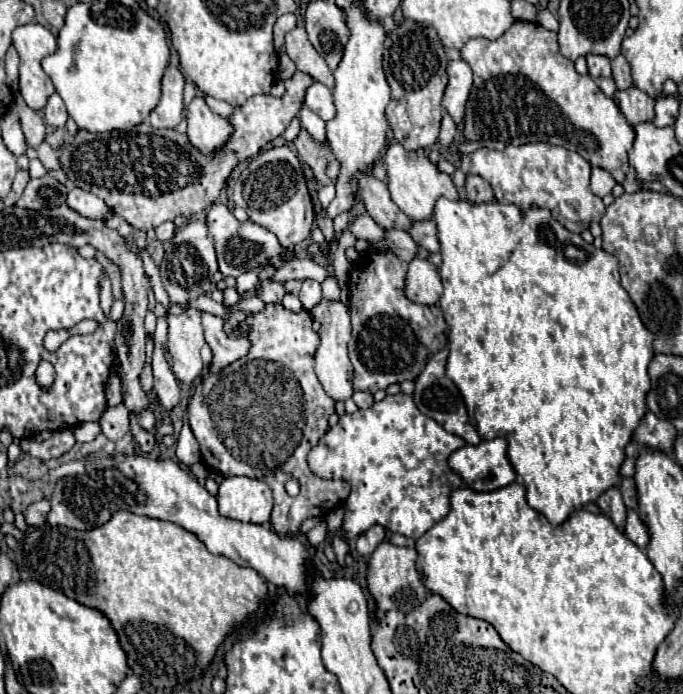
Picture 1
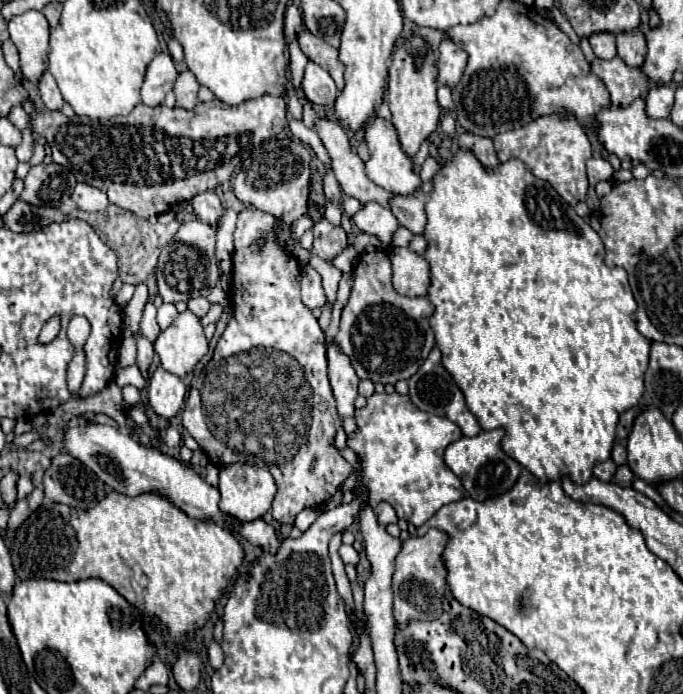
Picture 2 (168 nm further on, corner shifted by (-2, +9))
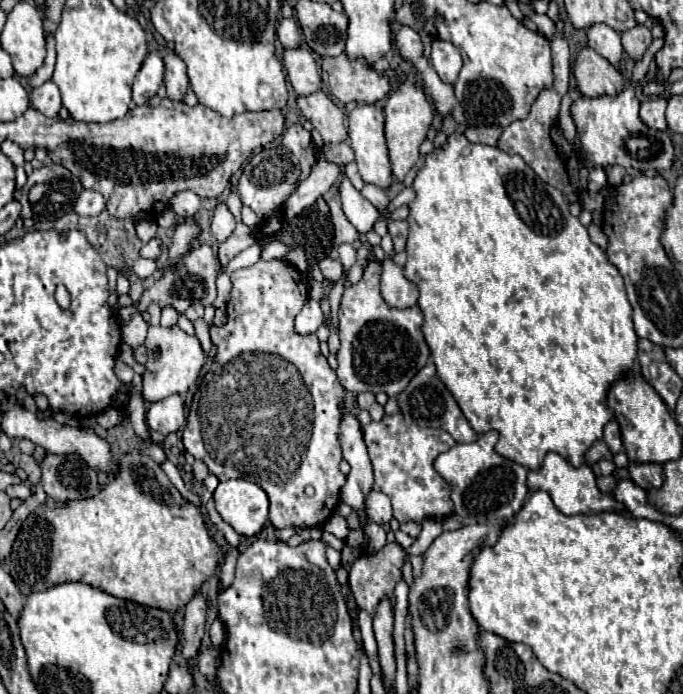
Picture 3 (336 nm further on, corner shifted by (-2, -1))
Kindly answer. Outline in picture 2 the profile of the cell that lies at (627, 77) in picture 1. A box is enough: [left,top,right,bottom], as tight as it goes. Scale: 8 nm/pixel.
[616,29,646,67]

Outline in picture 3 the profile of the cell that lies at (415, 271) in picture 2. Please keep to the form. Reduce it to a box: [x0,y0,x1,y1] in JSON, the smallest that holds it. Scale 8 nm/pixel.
[380,259,418,309]

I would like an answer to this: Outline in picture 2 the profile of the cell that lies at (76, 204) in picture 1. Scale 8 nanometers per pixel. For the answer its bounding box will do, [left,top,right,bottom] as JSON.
[72,183,110,213]

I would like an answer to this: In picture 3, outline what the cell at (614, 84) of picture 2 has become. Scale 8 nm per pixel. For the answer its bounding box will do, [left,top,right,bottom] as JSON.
[572,47,626,97]

